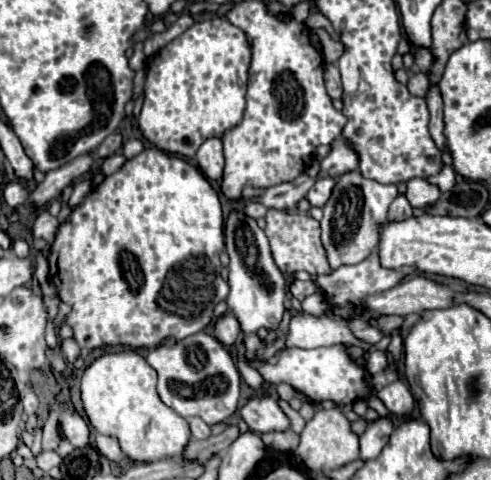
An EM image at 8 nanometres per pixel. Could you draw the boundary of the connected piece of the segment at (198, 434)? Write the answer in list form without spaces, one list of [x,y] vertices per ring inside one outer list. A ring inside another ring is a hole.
[[[188,418],[188,424],[192,430],[192,438],[196,438],[196,440],[204,440],[212,434],[210,426],[206,422],[202,422],[202,418]]]

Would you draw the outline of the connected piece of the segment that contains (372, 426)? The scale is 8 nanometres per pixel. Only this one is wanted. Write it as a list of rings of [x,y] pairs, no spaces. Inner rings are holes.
[[[378,418],[378,420],[370,422],[366,426],[364,434],[360,436],[360,458],[362,460],[376,458],[382,452],[382,448],[386,446],[392,430],[394,430],[394,424],[390,418]]]

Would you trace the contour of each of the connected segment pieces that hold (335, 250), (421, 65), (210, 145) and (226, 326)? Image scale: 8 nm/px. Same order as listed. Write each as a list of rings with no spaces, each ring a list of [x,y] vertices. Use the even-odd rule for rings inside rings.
[[[356,172],[342,174],[336,180],[332,196],[324,206],[324,216],[320,220],[322,228],[322,246],[326,250],[326,258],[332,270],[344,264],[362,262],[380,242],[380,226],[388,218],[388,206],[398,196],[396,186],[380,184],[374,180],[366,180]]]
[[[428,48],[426,50],[414,50],[414,58],[416,58],[418,70],[422,70],[422,72],[430,70],[430,50]]]
[[[208,138],[198,154],[196,154],[196,166],[202,170],[202,174],[212,182],[222,182],[224,172],[224,154],[222,154],[222,140],[220,138]]]
[[[224,314],[222,318],[218,318],[216,326],[214,326],[214,338],[222,344],[222,346],[232,346],[240,336],[240,326],[238,320],[234,318],[234,314]]]

